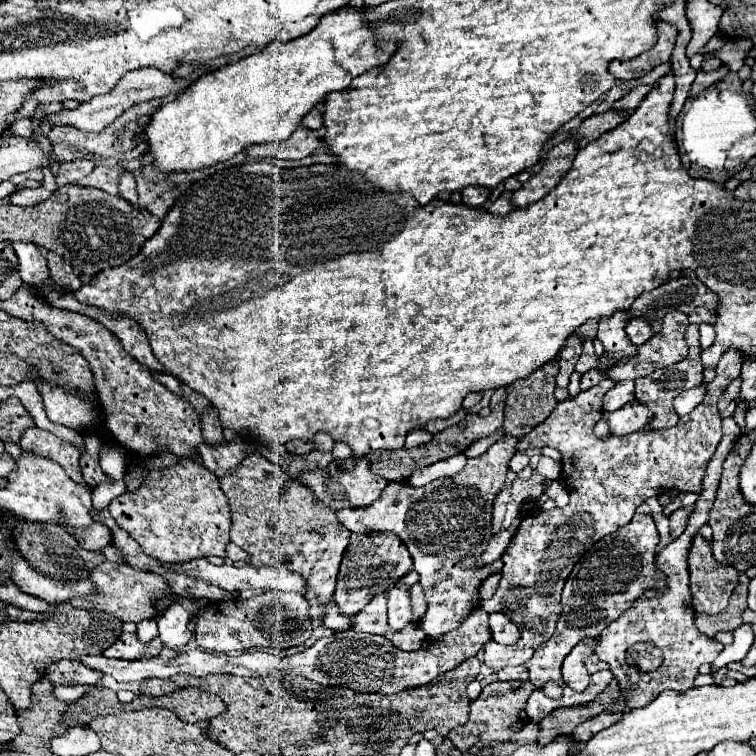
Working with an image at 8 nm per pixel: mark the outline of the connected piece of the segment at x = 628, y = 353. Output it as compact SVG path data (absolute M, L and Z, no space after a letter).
M615 312L611 318L601 318L599 320L599 332L597 340L603 344L609 366L615 366L621 362L621 358L631 358L637 354L637 346L631 344L631 340L625 334L625 320L627 312Z

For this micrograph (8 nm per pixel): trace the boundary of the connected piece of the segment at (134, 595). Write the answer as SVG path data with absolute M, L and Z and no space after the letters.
M103 562L97 568L89 570L89 580L97 588L87 598L73 598L69 600L75 608L87 608L87 610L103 610L107 614L117 616L123 622L141 622L145 618L157 618L165 608L169 608L175 600L175 594L167 588L167 582L163 576L143 570L133 570L129 564L109 564Z

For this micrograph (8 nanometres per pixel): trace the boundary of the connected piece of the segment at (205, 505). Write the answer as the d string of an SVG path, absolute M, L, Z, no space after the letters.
M179 458L175 466L169 466L165 470L147 472L147 482L143 482L133 492L125 490L109 504L109 510L115 522L139 542L143 552L161 562L185 562L185 560L203 558L209 554L225 558L225 546L229 542L229 528L231 528L229 504L213 472L209 472L205 466L193 460Z

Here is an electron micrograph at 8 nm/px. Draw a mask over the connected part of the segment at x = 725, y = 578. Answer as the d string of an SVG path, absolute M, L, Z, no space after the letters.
M699 534L689 552L691 592L695 612L717 614L729 604L729 596L737 586L739 572L713 560L711 544Z

